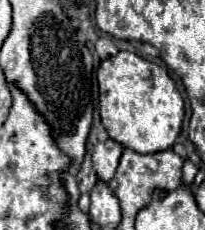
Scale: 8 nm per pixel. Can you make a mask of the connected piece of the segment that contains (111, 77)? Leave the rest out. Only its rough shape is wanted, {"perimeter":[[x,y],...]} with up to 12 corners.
{"perimeter":[[101,61],[101,121],[137,153],[173,147],[185,109],[165,69]]}

